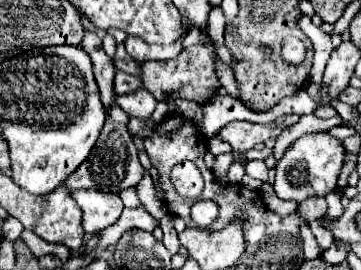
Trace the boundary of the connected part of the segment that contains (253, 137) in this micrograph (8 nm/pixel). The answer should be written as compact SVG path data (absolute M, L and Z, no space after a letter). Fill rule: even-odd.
M286 114L276 118L274 122L268 124L252 124L252 122L230 122L226 124L220 132L218 138L228 142L234 148L234 160L240 160L240 152L254 148L254 144L262 144L268 138L276 138L284 126L296 124L298 114Z

